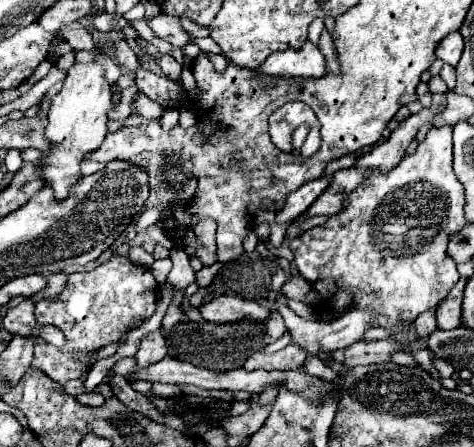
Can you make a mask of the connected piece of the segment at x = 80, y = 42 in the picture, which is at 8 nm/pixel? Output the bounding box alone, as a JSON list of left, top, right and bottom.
[58,22,96,52]

